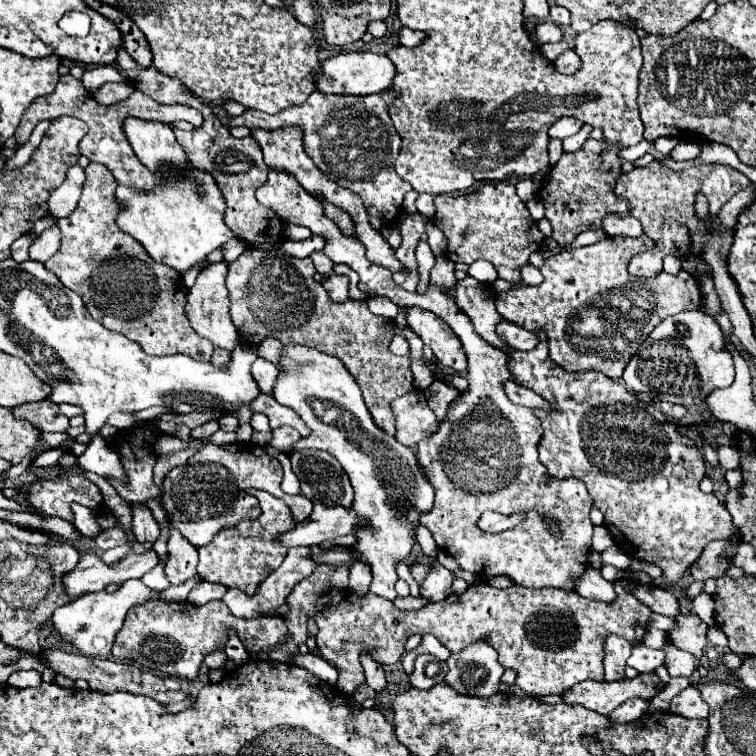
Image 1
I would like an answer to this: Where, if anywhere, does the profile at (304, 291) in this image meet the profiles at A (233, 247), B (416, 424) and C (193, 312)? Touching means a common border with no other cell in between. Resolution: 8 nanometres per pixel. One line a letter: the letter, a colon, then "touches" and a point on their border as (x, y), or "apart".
A: touches (239, 256)
B: touches (392, 409)
C: touches (229, 305)

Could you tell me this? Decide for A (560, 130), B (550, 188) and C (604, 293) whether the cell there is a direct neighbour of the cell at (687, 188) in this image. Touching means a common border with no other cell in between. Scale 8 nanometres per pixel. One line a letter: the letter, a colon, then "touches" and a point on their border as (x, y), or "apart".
A: apart
B: touches (621, 196)
C: touches (640, 278)

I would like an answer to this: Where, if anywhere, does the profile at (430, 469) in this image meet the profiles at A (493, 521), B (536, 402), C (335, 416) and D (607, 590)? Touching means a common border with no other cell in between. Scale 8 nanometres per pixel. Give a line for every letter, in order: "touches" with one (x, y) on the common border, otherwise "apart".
A: touches (501, 513)
B: touches (511, 400)
C: touches (428, 482)
D: touches (580, 577)

